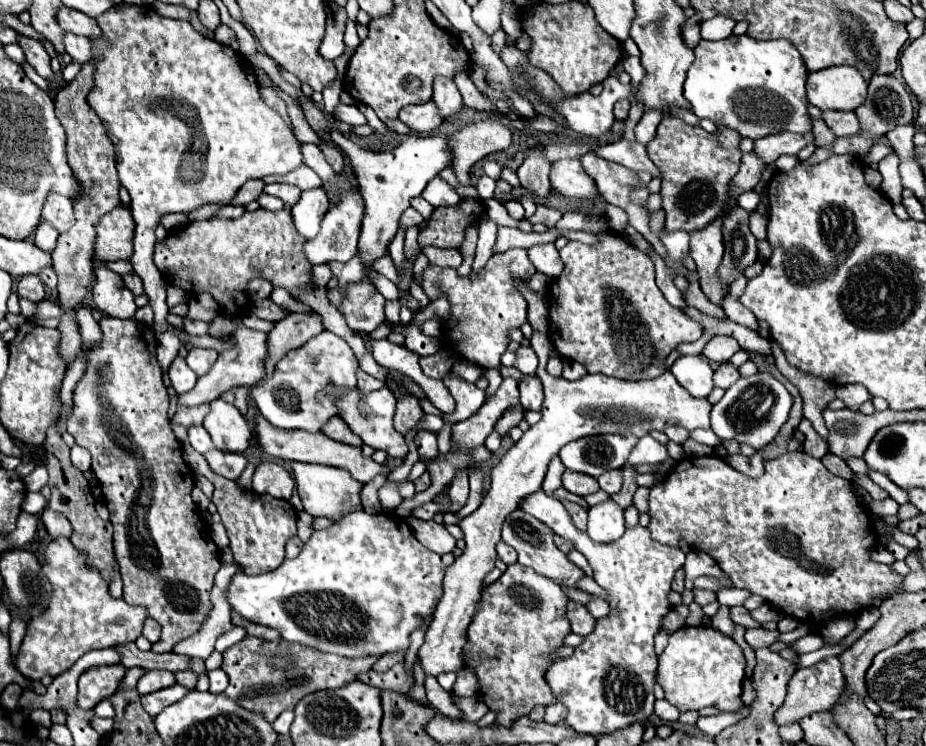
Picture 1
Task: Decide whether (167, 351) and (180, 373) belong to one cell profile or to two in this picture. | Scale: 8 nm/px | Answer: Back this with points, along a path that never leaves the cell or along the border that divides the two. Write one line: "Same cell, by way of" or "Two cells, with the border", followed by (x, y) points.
Two cells, with the border (172, 386), (170, 378), (168, 378), (168, 368), (170, 367), (172, 360), (174, 360), (176, 356), (179, 356)

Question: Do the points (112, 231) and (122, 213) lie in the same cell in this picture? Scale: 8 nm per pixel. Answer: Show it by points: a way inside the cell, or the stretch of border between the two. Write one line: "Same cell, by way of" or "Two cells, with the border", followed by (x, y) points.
Same cell, by way of (118, 232)

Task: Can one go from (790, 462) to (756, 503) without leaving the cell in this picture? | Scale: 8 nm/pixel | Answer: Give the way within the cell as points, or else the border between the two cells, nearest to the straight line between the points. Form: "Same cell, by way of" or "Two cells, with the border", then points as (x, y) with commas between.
Same cell, by way of (790, 483), (778, 490), (768, 502)

